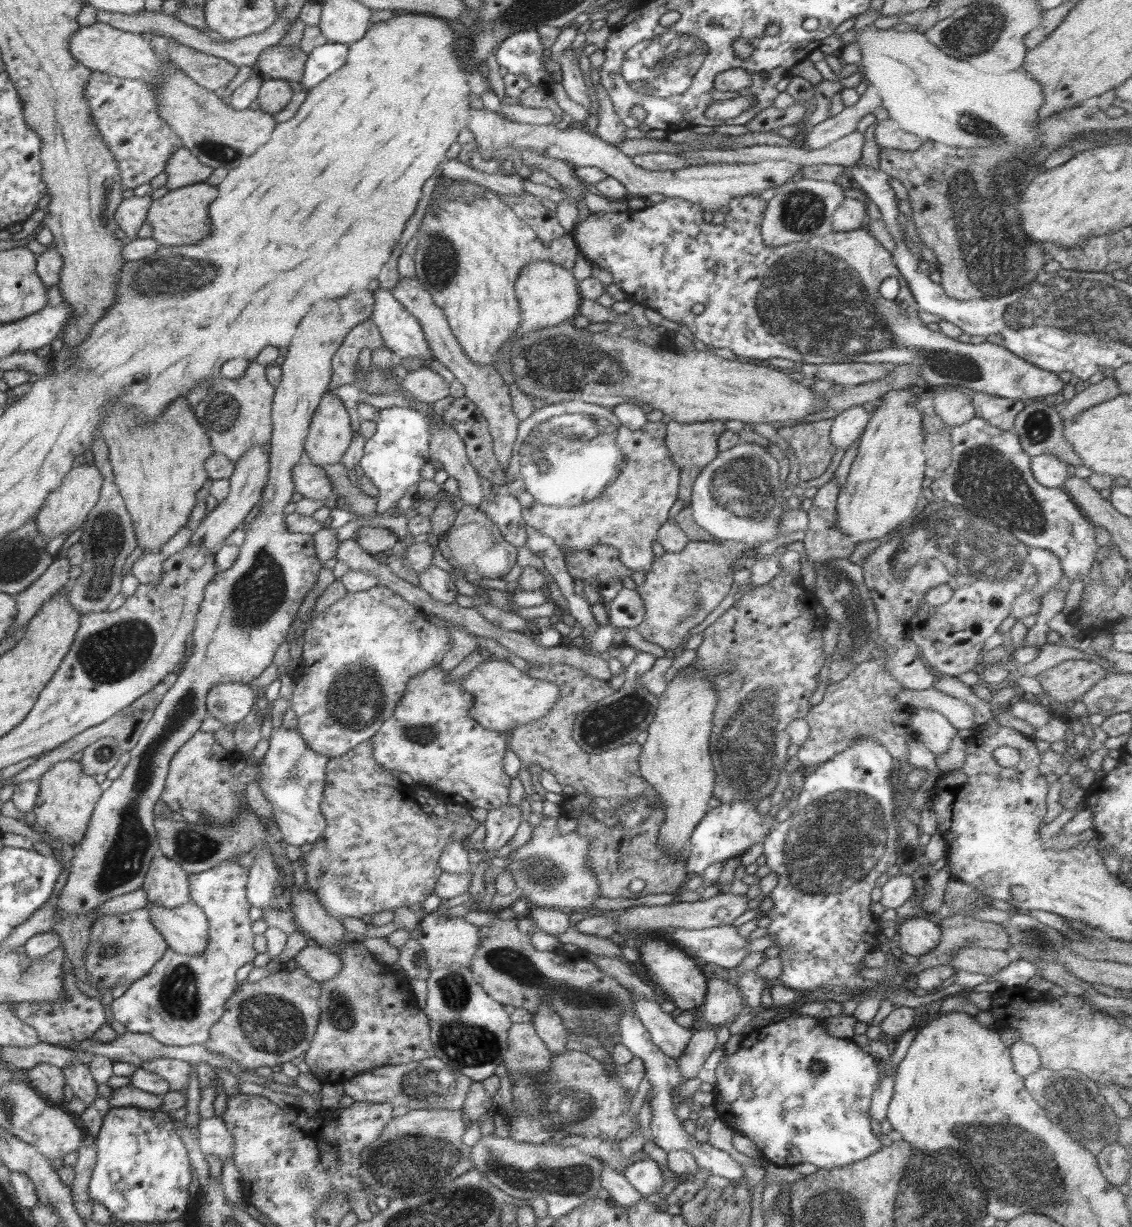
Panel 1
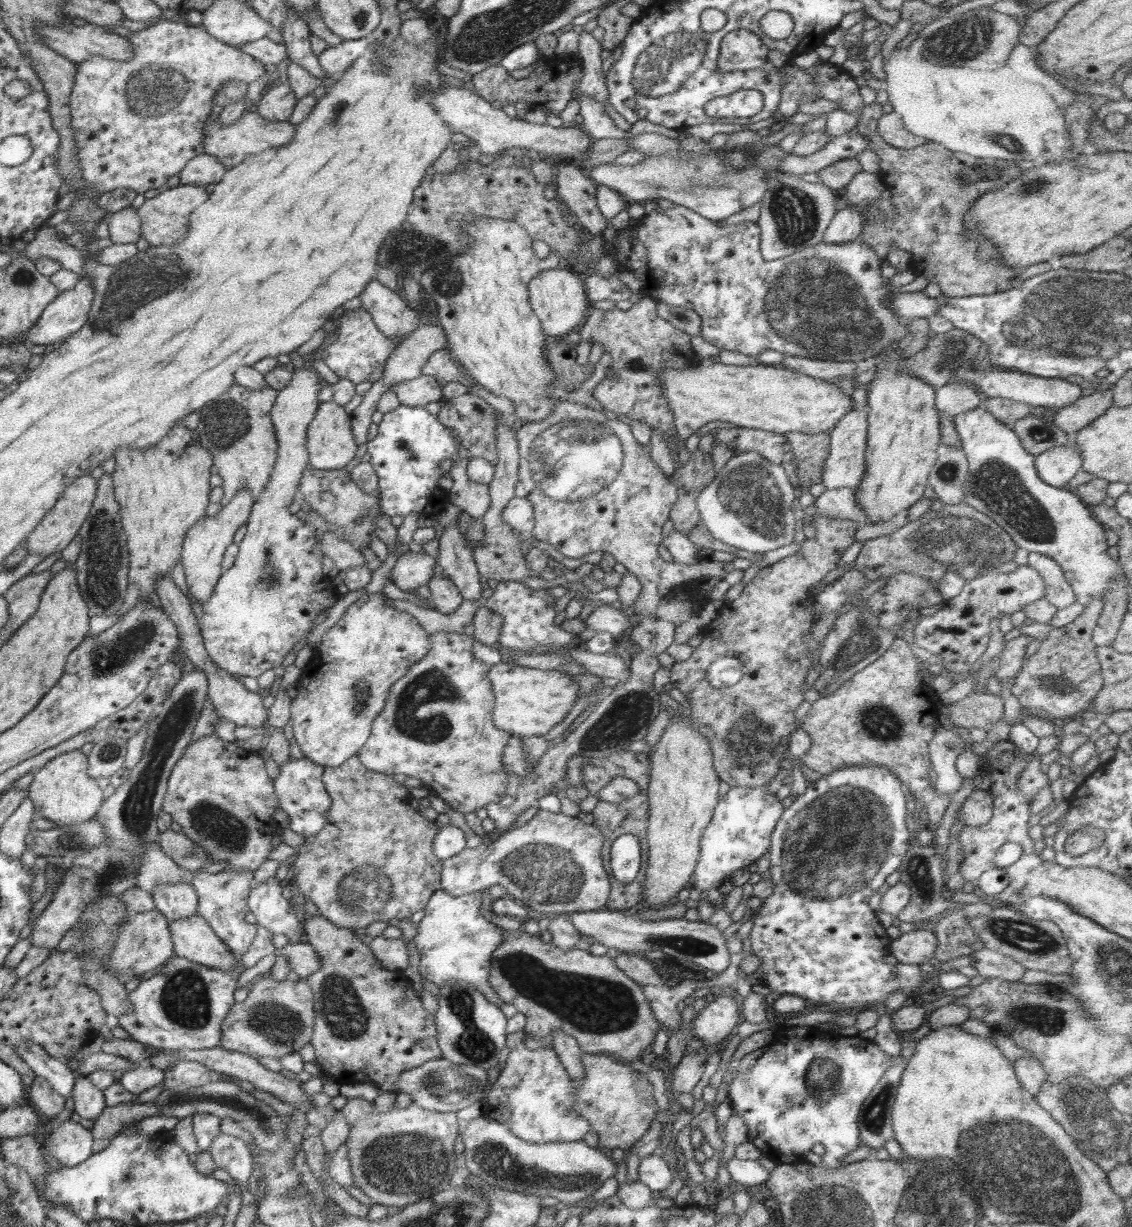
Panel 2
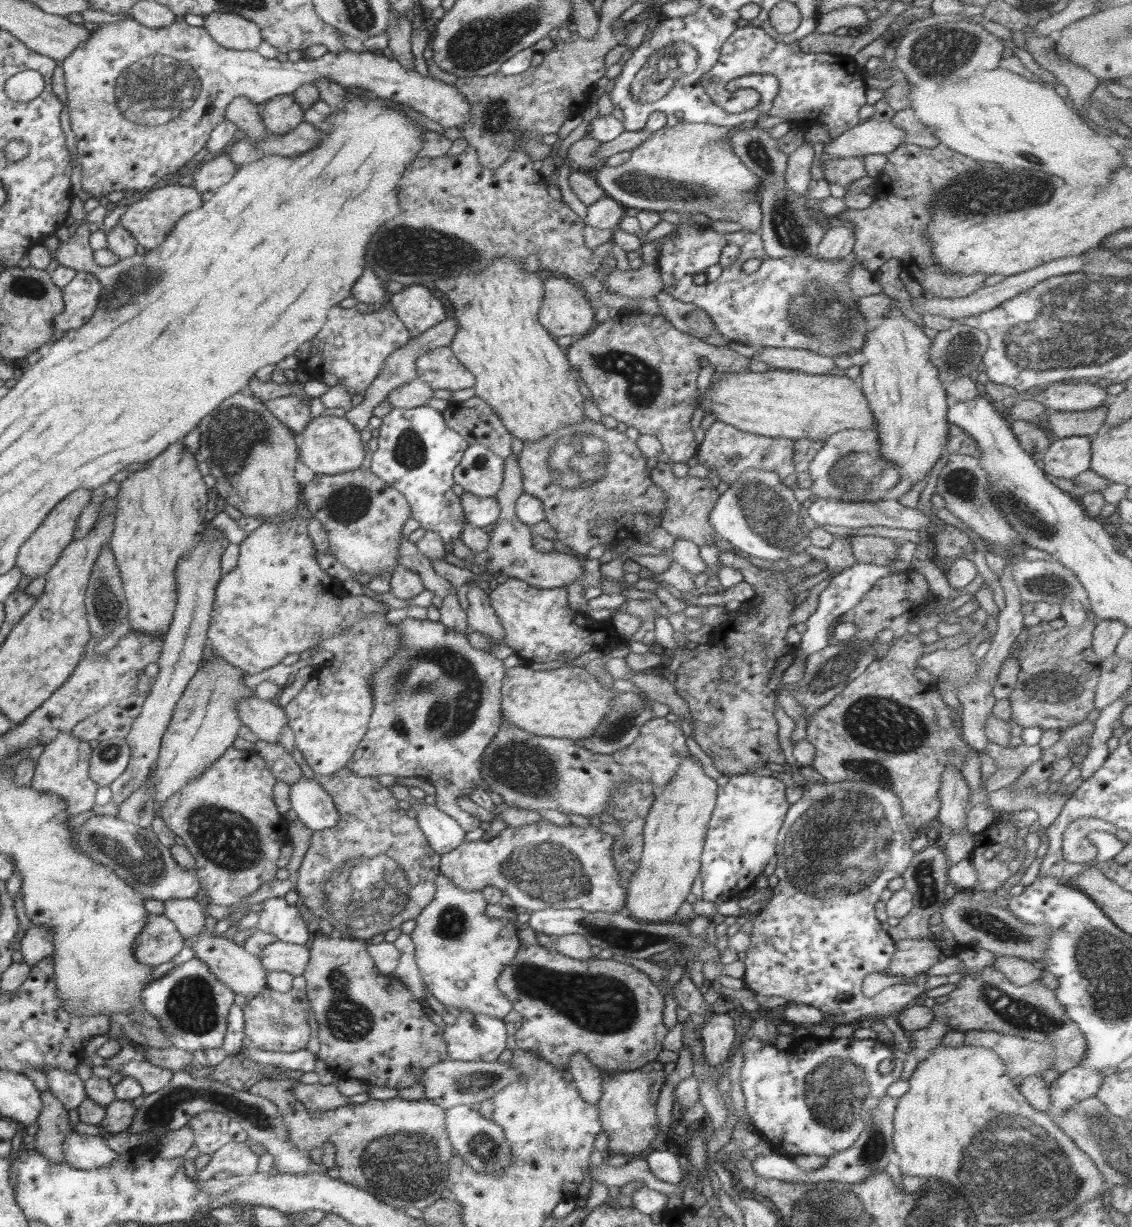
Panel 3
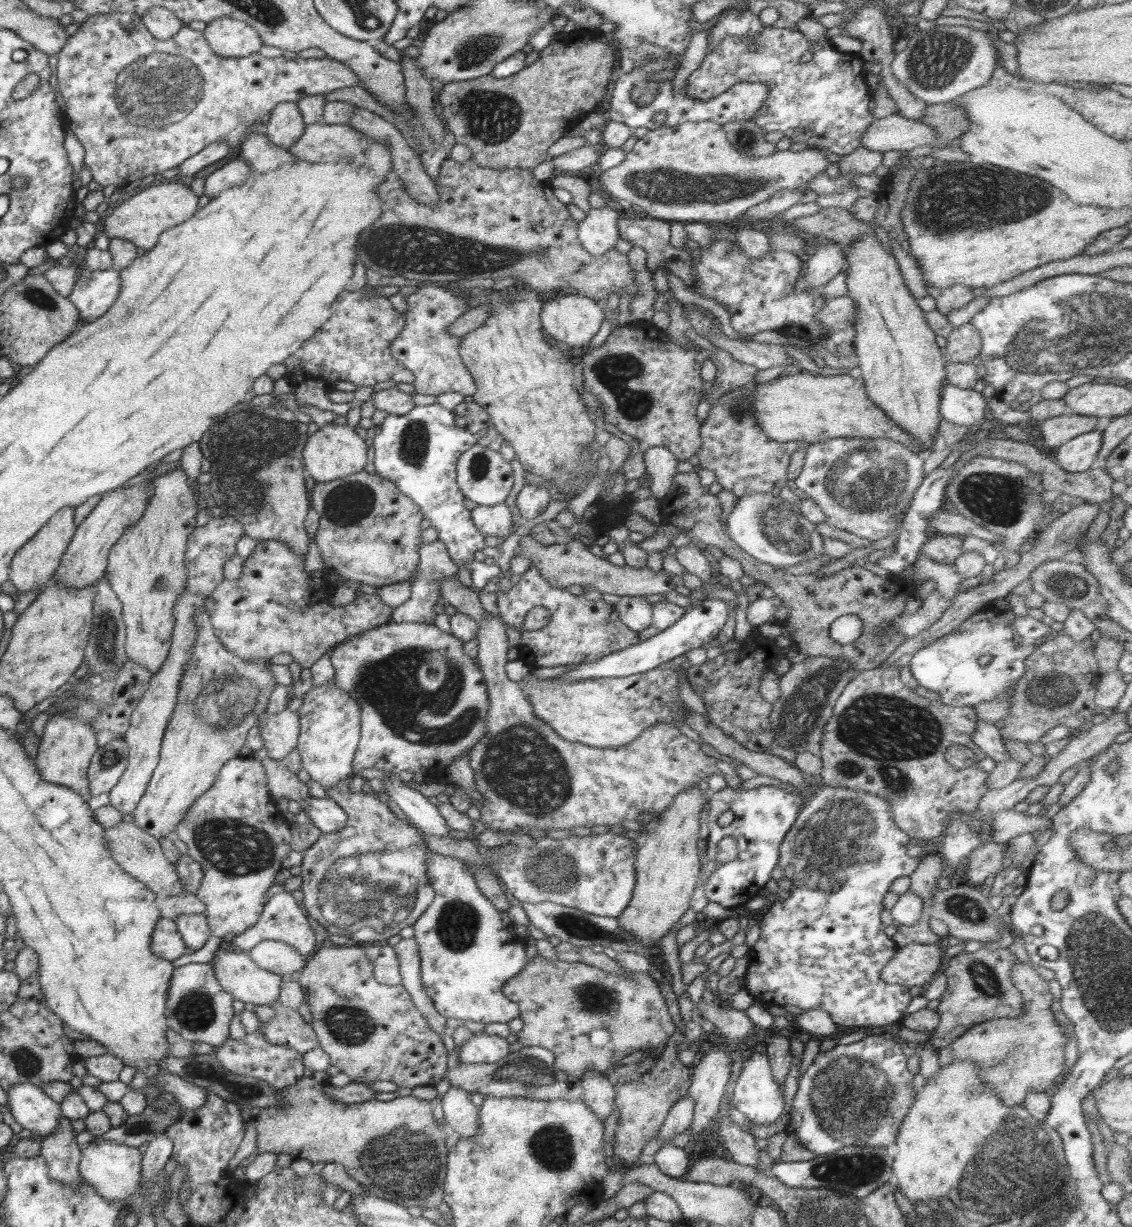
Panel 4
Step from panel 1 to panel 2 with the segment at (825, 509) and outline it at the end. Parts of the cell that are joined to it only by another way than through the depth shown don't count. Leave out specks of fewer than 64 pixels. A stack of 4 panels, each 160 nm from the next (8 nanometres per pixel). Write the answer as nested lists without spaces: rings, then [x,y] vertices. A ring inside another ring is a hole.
[[[816,517],[810,523],[816,534],[803,541],[794,555],[760,569],[734,602],[723,603],[718,621],[713,621],[701,631],[702,644],[693,649],[692,656],[687,661],[675,662],[671,668],[670,683],[673,688],[680,690],[689,702],[691,723],[710,746],[718,778],[731,787],[769,784],[779,773],[780,763],[789,749],[789,737],[796,728],[796,710],[804,701],[802,684],[812,677],[815,662],[804,643],[804,633],[812,632],[816,623],[815,598],[809,590],[820,583],[830,570],[837,568],[840,557],[855,541],[858,524],[851,520]],[[723,656],[736,656],[746,664],[750,664],[752,660],[756,664],[754,674],[744,674],[736,685],[714,690],[714,686],[706,683],[707,672],[712,662]]]

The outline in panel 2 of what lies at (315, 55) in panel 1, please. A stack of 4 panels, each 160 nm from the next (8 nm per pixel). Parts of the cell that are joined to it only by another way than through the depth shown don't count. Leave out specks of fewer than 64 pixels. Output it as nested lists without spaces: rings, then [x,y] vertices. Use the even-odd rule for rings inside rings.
[[[365,38],[345,40],[336,46],[329,46],[317,57],[323,72],[331,79],[338,77],[366,50],[369,42]]]

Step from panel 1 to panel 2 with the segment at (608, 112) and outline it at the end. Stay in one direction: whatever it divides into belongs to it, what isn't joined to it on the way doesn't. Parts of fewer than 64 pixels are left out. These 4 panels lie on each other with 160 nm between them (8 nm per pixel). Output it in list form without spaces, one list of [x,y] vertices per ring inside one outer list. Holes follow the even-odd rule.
[[[583,31],[579,34],[577,61],[583,68],[579,93],[604,106],[609,102],[609,90],[604,75],[606,64],[600,57],[602,50],[601,43],[592,33]]]

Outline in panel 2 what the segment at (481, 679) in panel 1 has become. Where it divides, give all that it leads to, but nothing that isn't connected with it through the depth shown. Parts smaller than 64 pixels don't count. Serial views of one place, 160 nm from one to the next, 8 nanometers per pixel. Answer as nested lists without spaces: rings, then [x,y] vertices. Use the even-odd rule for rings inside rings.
[[[502,662],[492,665],[488,681],[492,683],[495,696],[492,713],[494,726],[520,738],[544,736],[564,720],[578,699],[578,685],[572,681],[572,676],[558,670],[536,670]]]

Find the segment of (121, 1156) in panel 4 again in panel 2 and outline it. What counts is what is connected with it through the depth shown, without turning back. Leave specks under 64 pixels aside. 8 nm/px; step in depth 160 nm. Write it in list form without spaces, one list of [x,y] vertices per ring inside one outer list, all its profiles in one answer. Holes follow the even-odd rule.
[[[70,1120],[58,1124],[50,1130],[50,1134],[45,1134],[42,1147],[61,1165],[76,1167],[93,1156],[92,1143],[94,1138],[91,1132]]]

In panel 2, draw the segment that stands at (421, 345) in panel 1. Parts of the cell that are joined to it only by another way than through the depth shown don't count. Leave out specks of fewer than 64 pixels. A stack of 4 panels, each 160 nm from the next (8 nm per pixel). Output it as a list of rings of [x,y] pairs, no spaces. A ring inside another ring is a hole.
[[[376,279],[364,287],[360,298],[362,308],[371,314],[376,326],[392,340],[404,340],[421,324],[400,293]]]

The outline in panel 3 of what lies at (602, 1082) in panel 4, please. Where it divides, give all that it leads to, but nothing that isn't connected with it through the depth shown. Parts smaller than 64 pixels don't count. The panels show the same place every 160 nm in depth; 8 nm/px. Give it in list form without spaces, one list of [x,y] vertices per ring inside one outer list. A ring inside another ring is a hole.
[[[585,1054],[570,1055],[569,1073],[573,1076],[575,1088],[584,1102],[596,1106],[602,1098],[602,1070],[592,1064]]]

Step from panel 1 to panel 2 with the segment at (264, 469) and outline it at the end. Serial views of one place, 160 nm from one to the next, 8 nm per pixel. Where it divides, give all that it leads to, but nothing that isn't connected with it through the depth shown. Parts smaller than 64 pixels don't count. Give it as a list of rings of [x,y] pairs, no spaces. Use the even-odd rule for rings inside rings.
[[[242,487],[230,499],[230,502],[223,506],[213,517],[204,517],[201,521],[195,522],[187,530],[183,538],[181,560],[185,570],[186,582],[192,596],[202,606],[208,604],[214,587],[224,571],[222,564],[223,554],[233,543],[234,533],[248,520],[253,505],[253,496],[248,489]]]

